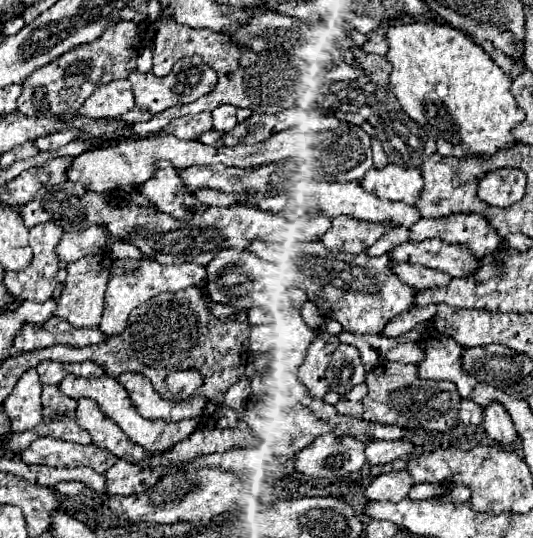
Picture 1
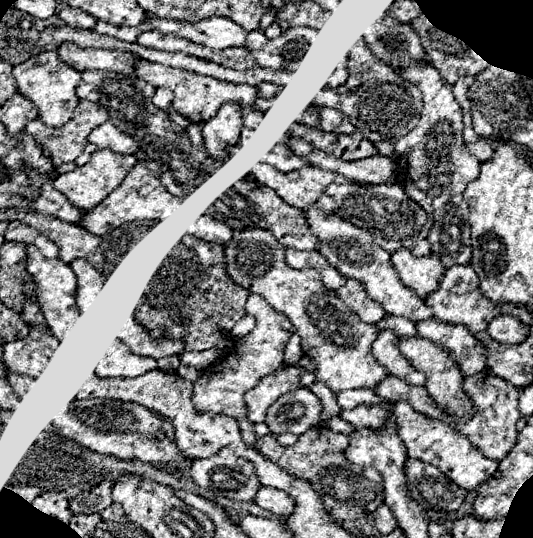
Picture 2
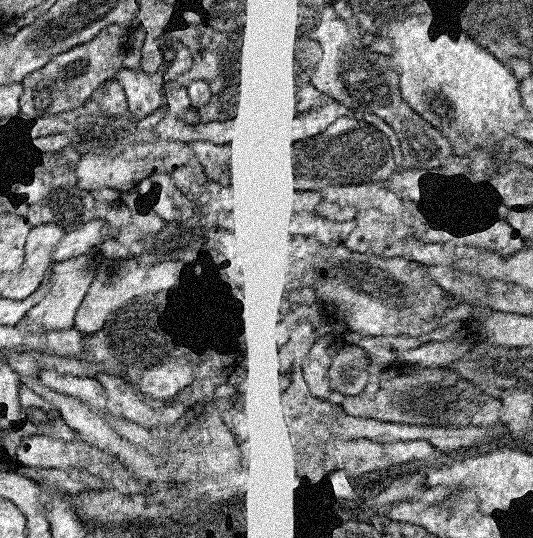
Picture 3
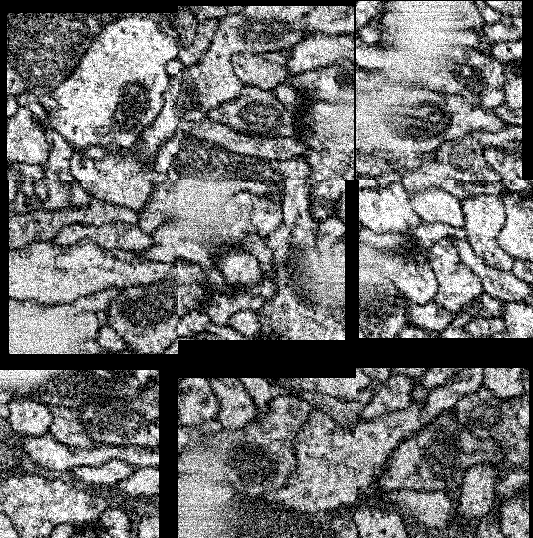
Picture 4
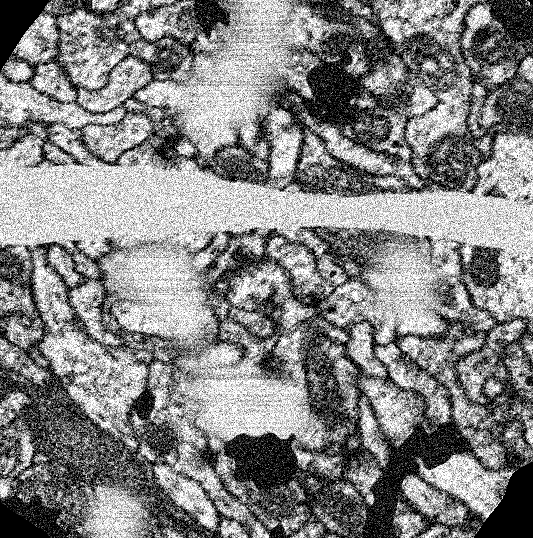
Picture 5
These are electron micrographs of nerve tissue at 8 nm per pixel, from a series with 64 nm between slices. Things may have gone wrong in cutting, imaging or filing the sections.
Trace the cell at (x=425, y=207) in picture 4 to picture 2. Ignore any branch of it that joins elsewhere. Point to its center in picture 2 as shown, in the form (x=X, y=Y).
(x=105, y=136)

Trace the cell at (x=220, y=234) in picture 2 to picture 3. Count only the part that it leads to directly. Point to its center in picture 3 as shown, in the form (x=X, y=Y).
(x=114, y=284)

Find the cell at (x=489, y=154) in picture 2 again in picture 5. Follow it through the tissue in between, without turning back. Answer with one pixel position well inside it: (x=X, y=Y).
(x=485, y=145)

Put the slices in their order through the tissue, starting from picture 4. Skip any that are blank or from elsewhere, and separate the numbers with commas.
4, 5, 3, 1, 2

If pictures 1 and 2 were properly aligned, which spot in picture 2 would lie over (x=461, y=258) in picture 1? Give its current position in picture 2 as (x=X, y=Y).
(x=441, y=371)

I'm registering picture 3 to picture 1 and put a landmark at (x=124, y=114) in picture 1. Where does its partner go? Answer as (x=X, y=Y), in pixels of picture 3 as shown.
(x=120, y=114)

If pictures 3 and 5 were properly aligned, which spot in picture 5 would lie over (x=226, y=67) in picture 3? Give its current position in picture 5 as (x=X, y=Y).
(x=385, y=95)

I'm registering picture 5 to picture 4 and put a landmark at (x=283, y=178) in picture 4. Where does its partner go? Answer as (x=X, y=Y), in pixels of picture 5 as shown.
(x=318, y=165)

